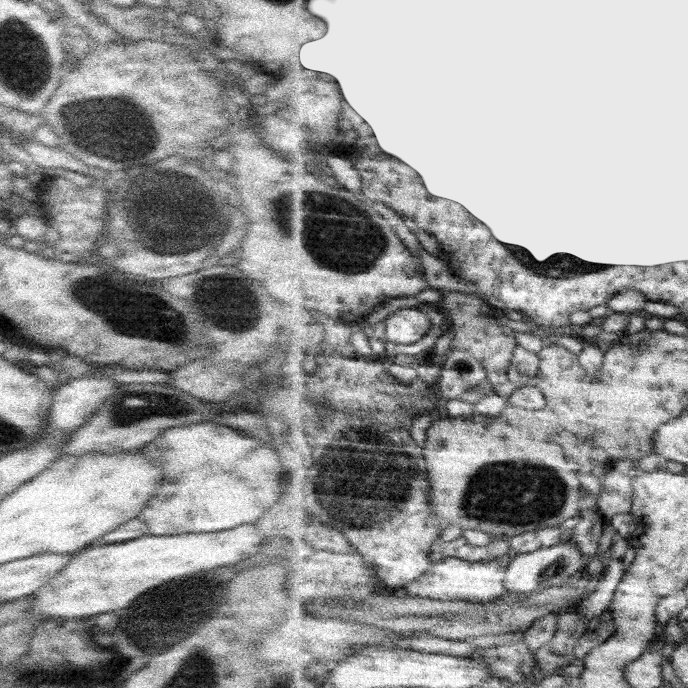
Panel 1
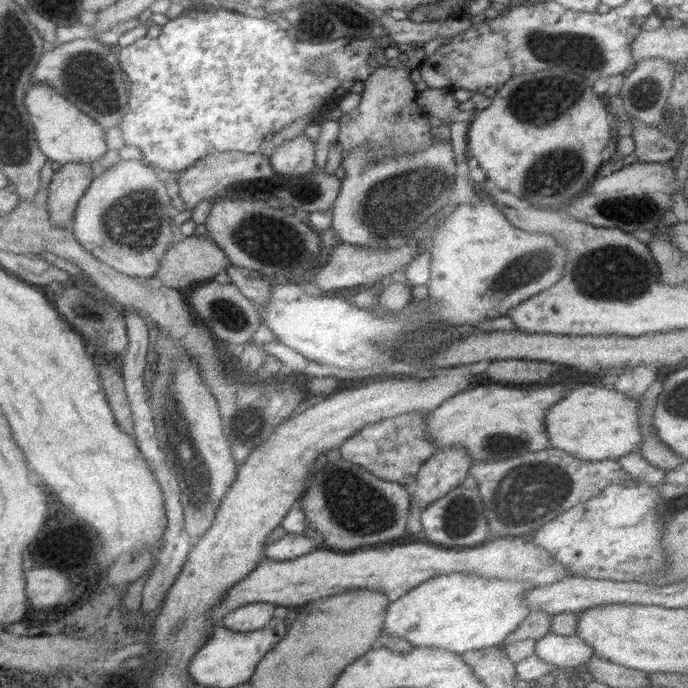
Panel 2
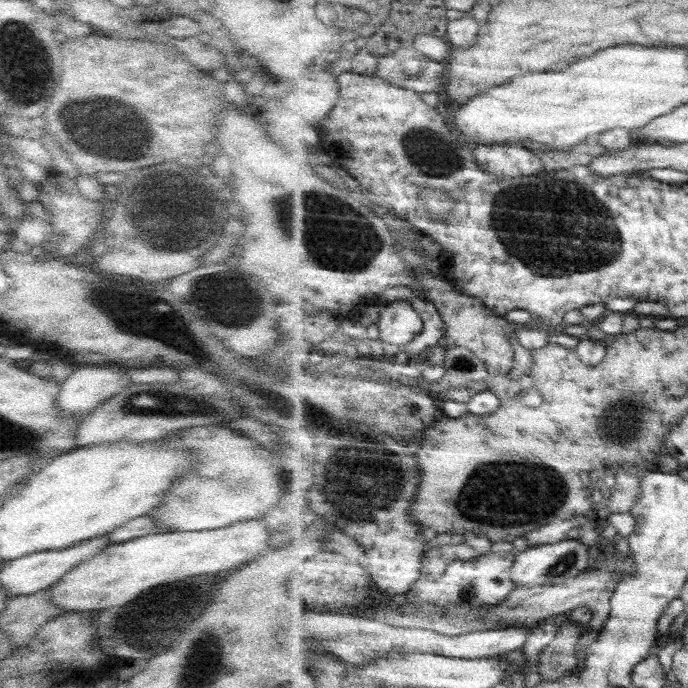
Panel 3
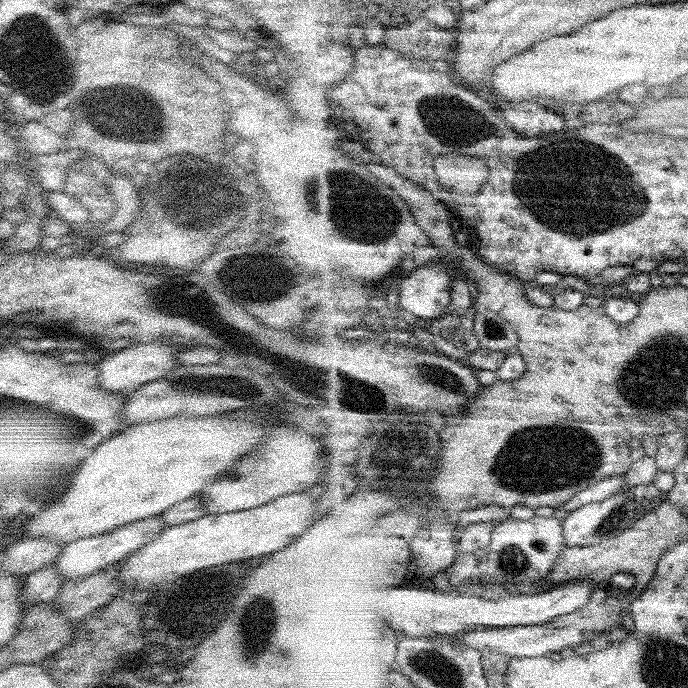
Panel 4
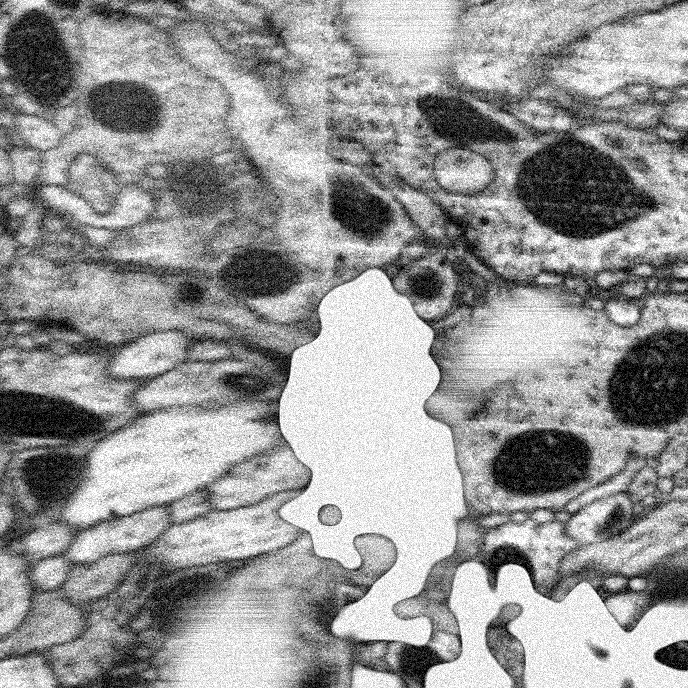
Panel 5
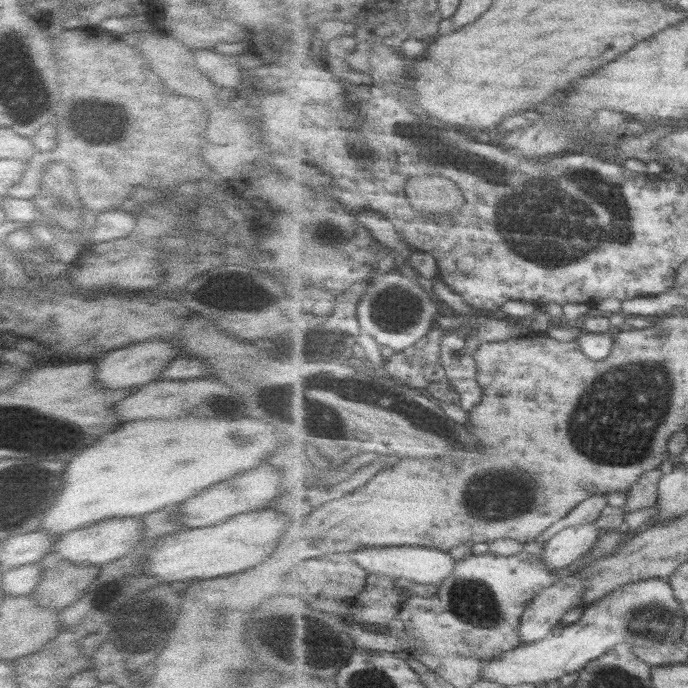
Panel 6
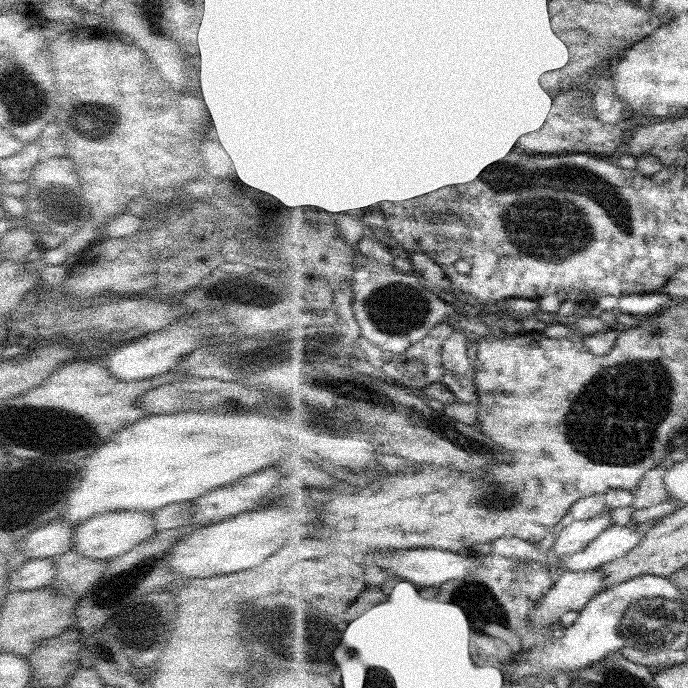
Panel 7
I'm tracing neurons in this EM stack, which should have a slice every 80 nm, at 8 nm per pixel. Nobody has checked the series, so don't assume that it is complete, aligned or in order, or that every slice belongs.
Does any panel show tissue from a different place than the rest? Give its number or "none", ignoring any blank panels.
2

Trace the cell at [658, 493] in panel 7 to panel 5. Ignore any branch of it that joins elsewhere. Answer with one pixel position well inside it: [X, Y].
[675, 458]

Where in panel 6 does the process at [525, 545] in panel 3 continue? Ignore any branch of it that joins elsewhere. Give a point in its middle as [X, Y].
[589, 512]

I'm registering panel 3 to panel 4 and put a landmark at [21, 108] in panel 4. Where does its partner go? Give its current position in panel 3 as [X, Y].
[1, 116]

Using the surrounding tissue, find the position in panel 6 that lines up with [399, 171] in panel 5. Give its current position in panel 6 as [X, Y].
[372, 198]

